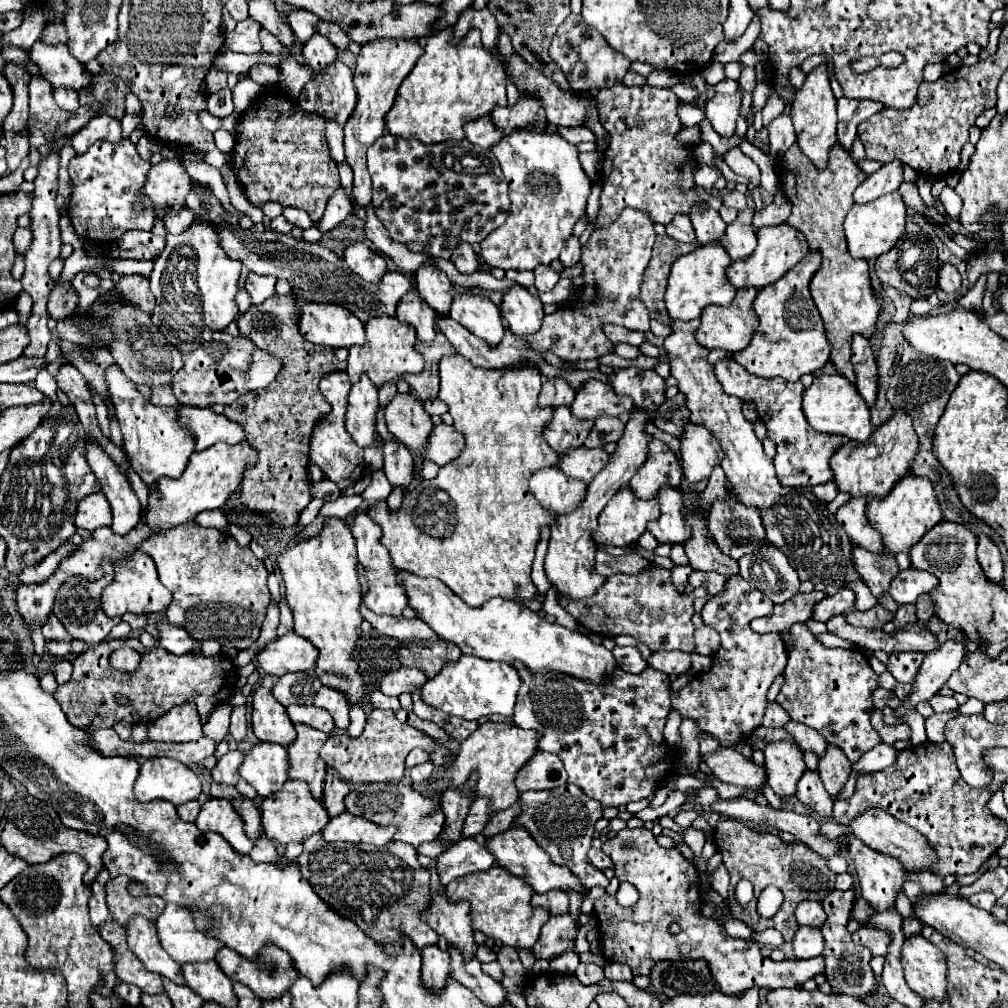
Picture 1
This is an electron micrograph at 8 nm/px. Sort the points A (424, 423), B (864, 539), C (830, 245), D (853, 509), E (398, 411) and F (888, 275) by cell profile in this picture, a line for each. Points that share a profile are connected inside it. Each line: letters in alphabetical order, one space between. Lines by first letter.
A E
B D
C
F

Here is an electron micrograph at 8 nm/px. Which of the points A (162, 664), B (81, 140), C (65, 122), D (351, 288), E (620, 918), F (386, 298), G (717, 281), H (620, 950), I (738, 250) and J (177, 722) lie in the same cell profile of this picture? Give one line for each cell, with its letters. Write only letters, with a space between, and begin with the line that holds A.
A
B
C
D F
E H
G
I
J

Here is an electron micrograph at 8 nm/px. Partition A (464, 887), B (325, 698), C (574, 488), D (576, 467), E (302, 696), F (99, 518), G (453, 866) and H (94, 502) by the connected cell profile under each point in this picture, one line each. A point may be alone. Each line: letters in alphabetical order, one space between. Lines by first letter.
A
B
C
D
E
F H
G

